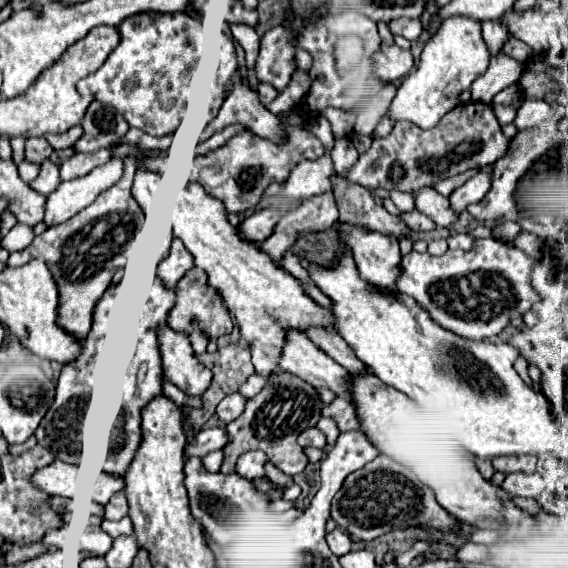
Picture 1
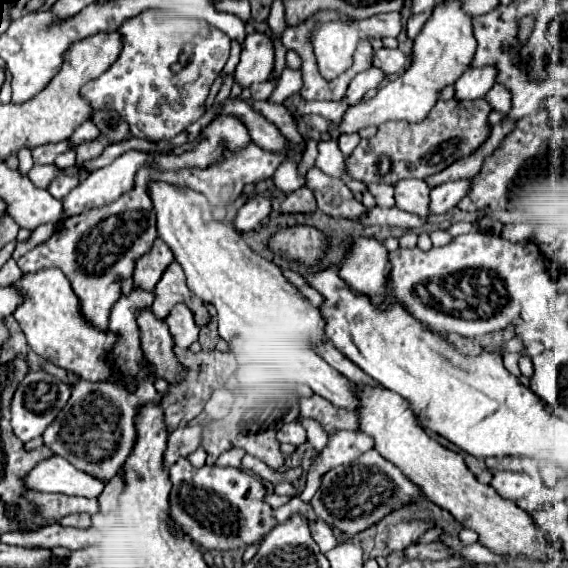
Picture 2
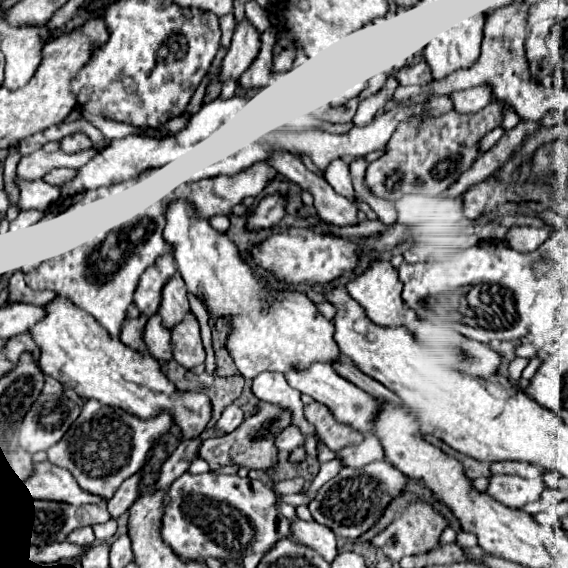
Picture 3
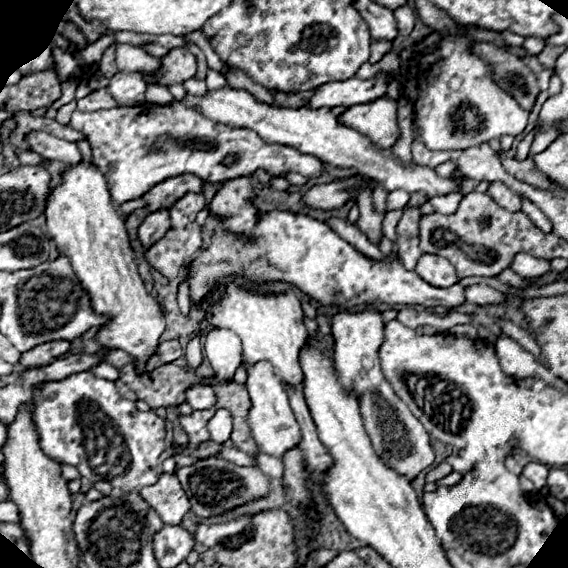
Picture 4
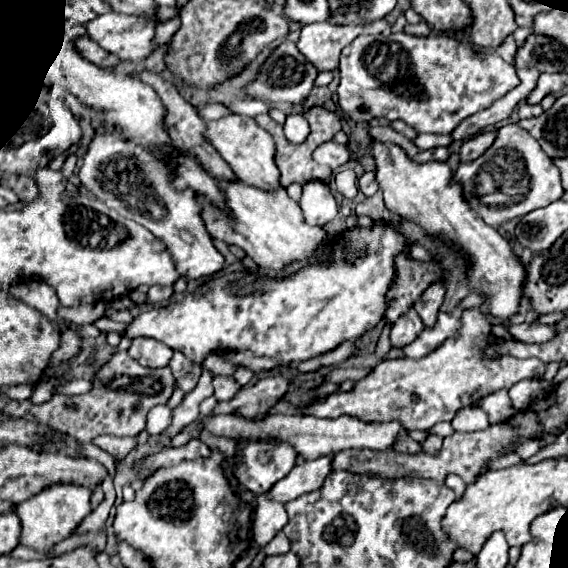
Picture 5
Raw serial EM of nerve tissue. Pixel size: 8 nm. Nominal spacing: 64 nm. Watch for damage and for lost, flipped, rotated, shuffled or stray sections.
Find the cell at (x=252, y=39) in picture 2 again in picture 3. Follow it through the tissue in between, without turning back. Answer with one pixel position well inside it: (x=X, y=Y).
(x=244, y=49)

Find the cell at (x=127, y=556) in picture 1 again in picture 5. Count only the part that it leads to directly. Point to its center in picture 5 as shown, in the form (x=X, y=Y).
(x=431, y=82)

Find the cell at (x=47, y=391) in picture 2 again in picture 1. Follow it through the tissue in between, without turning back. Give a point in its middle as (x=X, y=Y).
(x=20, y=399)

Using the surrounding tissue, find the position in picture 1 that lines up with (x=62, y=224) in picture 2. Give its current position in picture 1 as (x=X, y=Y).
(x=52, y=222)

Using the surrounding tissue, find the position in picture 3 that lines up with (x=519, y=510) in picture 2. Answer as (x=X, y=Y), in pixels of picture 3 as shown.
(x=520, y=513)

